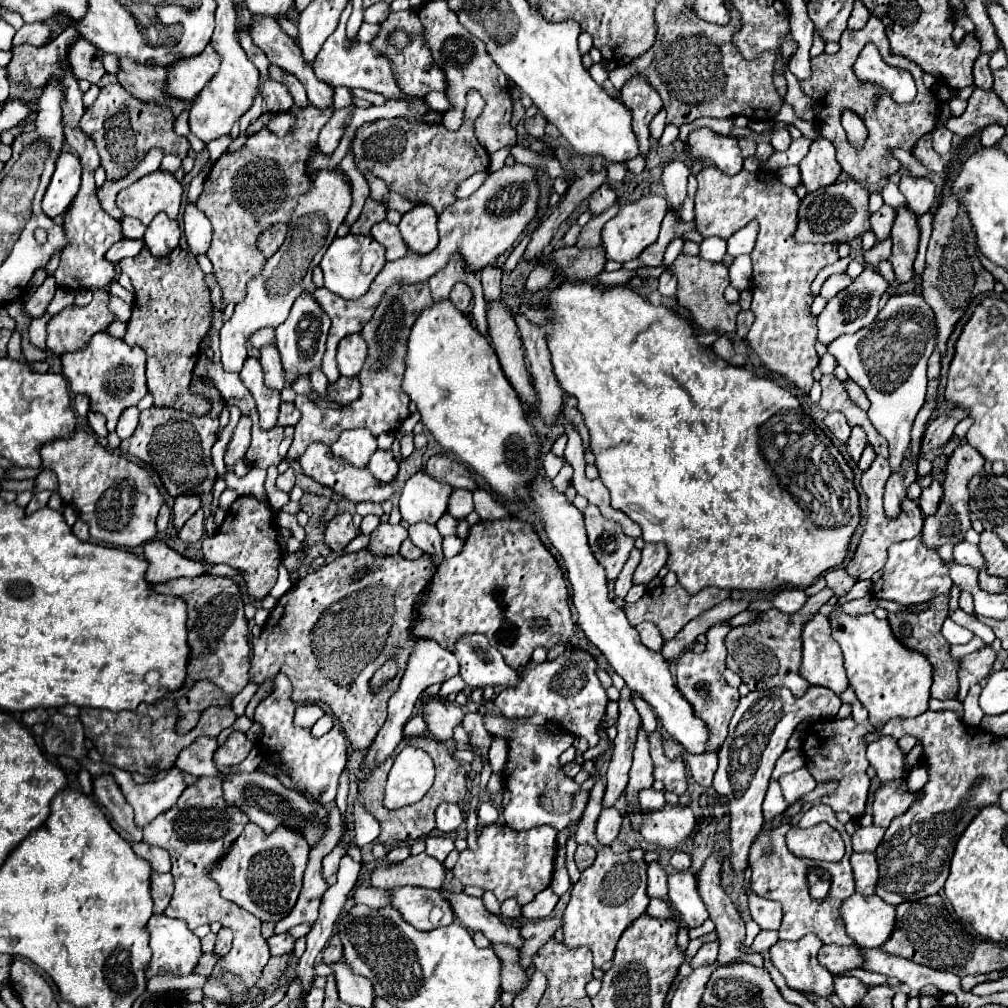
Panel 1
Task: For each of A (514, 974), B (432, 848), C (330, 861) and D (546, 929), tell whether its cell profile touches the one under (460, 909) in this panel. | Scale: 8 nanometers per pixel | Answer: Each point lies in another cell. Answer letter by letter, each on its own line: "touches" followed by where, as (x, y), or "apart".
A: touches (506, 945)
B: apart
C: apart
D: touches (522, 937)

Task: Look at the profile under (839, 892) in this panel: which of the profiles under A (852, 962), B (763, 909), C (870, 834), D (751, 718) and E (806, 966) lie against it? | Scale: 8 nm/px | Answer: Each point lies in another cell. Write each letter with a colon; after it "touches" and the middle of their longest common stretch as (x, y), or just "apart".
A: touches (838, 944)
B: touches (773, 900)
C: touches (851, 843)
D: touches (749, 851)
E: touches (804, 936)

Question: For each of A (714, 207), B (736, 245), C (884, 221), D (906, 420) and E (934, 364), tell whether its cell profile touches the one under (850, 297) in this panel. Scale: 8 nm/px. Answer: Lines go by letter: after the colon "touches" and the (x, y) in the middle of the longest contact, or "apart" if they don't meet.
A: touches (816, 327)
B: apart
C: apart
D: touches (856, 330)
E: apart

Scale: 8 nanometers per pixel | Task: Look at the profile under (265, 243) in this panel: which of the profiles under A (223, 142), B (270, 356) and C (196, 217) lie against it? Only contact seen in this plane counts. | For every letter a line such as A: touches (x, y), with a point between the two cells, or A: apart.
A: apart
B: apart
C: apart

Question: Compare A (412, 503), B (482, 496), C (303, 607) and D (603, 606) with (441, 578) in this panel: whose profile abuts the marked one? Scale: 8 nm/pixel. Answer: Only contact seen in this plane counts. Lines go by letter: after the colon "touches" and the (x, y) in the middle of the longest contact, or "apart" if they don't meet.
A: apart
B: touches (495, 519)
C: touches (411, 622)
D: touches (573, 610)

